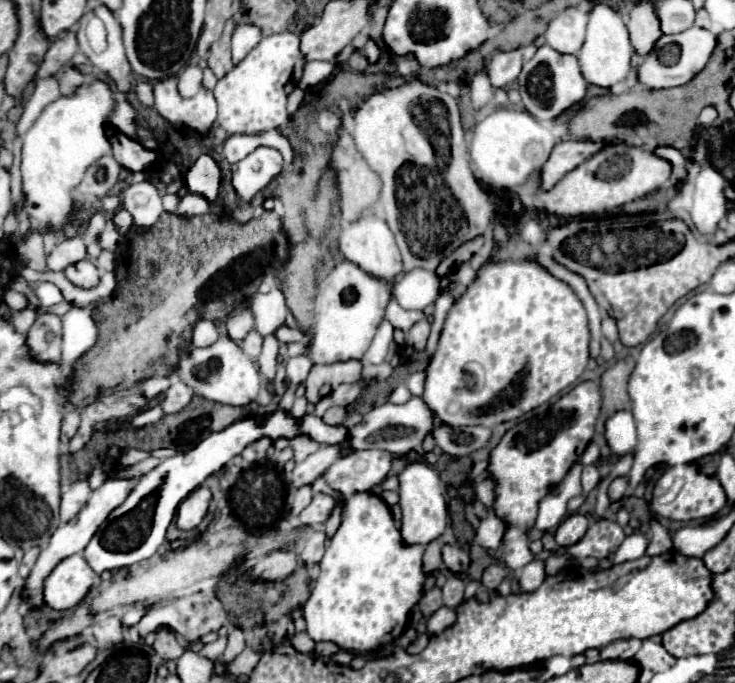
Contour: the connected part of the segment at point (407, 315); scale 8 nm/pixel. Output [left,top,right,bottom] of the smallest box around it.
[385,300,425,332]

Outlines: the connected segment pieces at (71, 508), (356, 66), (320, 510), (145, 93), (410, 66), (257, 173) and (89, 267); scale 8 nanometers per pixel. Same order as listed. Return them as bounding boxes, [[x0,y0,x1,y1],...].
[[61,482,91,522],[347,50,369,72],[301,494,337,526],[135,82,153,106],[397,58,419,76],[231,146,283,204],[79,260,99,288]]

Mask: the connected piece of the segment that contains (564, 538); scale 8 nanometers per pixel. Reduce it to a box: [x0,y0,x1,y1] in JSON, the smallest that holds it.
[555,514,587,548]

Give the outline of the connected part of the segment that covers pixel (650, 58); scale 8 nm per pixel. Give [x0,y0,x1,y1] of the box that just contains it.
[639,26,717,90]

